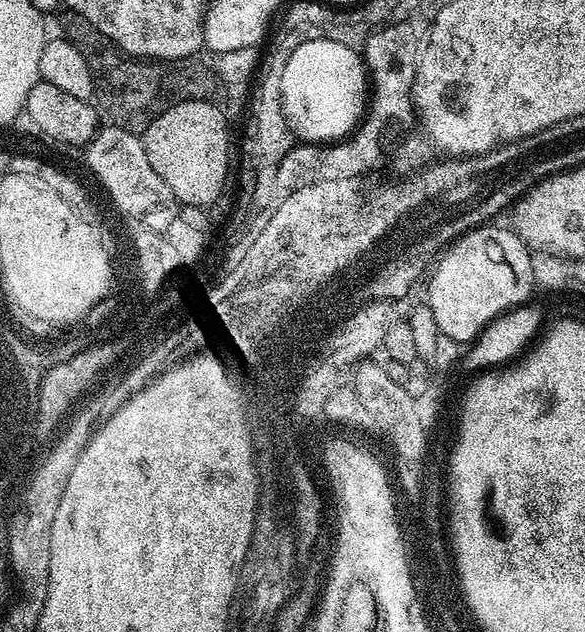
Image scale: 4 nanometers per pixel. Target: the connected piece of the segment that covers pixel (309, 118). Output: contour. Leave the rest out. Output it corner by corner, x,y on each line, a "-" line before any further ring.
317,39
297,46
277,76
281,112
302,143
334,143
356,131
367,108
369,76
362,55
353,47

